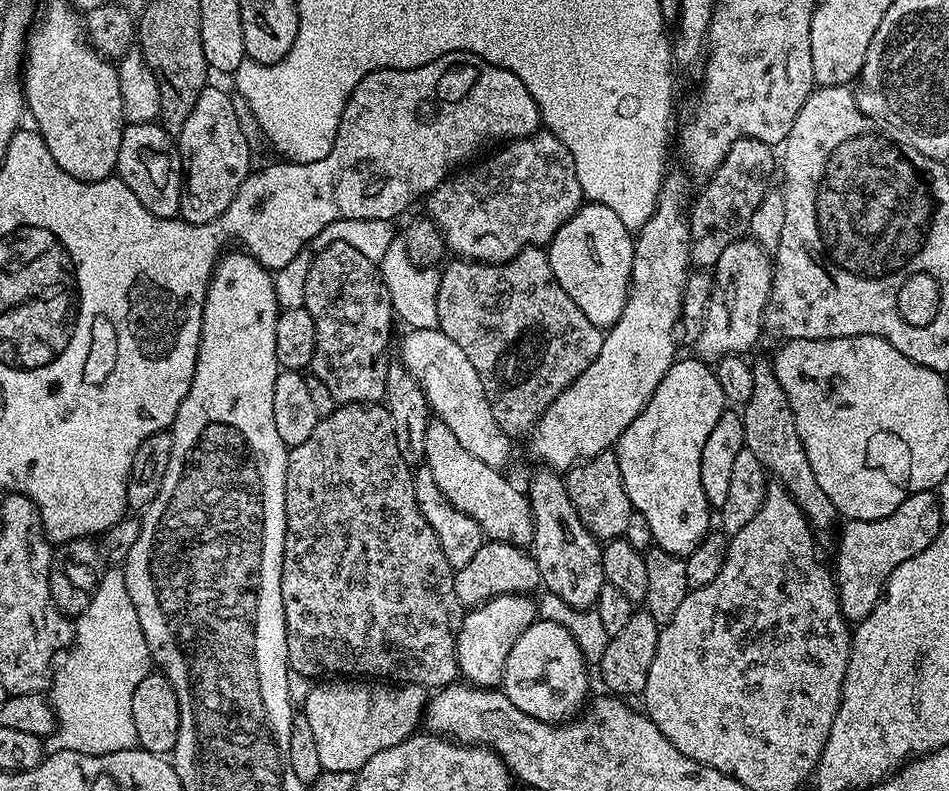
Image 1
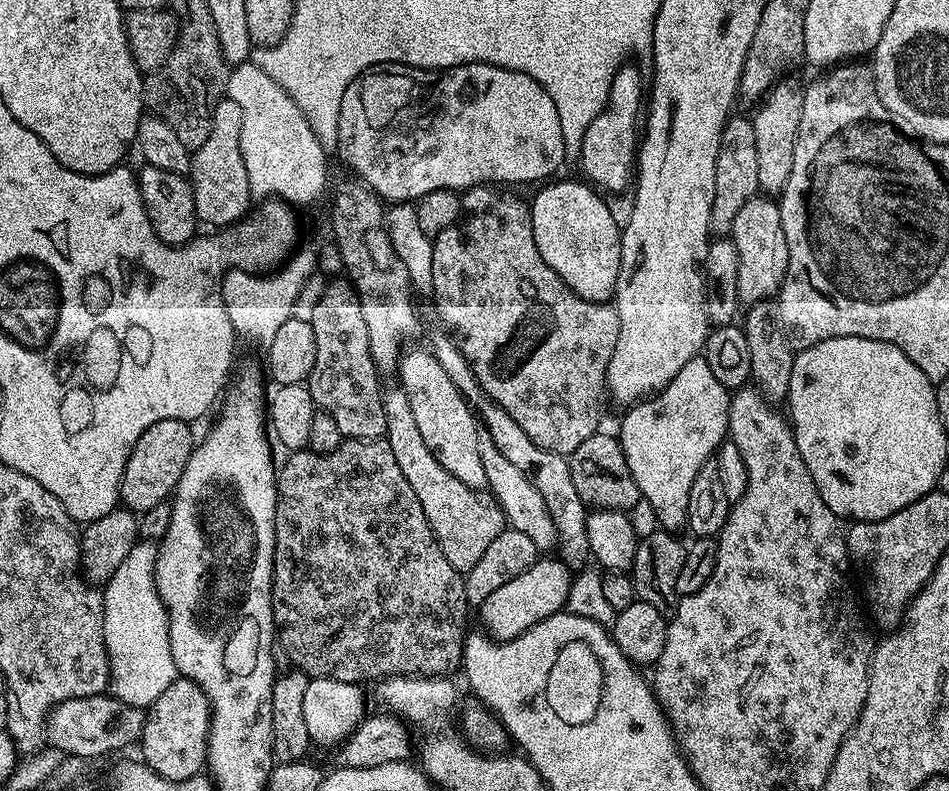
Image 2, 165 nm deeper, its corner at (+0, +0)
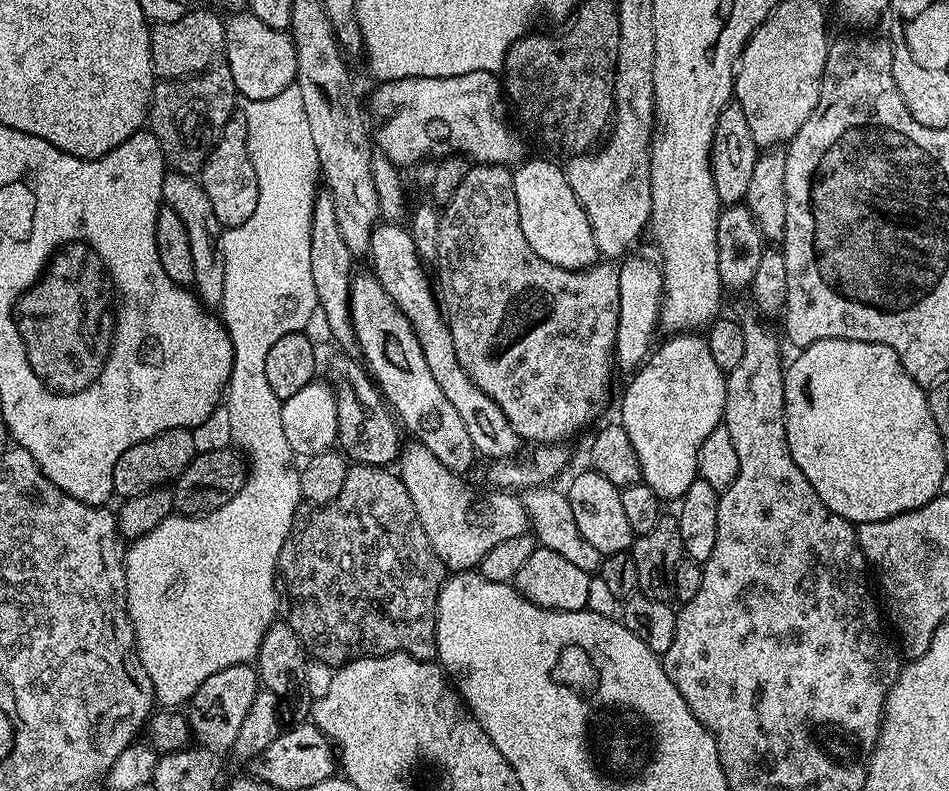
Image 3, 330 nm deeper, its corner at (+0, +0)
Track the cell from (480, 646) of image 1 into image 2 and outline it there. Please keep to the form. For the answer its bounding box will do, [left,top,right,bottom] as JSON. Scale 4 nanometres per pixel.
[479,558,573,640]

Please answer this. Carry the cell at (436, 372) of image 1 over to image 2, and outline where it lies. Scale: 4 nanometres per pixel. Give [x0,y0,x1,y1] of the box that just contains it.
[480,439,558,553]

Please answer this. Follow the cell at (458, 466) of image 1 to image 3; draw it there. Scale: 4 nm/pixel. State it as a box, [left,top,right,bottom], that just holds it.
[350,271,478,474]

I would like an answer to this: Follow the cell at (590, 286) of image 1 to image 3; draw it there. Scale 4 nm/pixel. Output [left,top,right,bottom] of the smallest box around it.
[512,159,600,268]

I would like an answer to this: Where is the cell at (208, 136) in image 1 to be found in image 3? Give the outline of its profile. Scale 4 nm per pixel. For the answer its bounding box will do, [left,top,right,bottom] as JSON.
[198,111,258,229]

